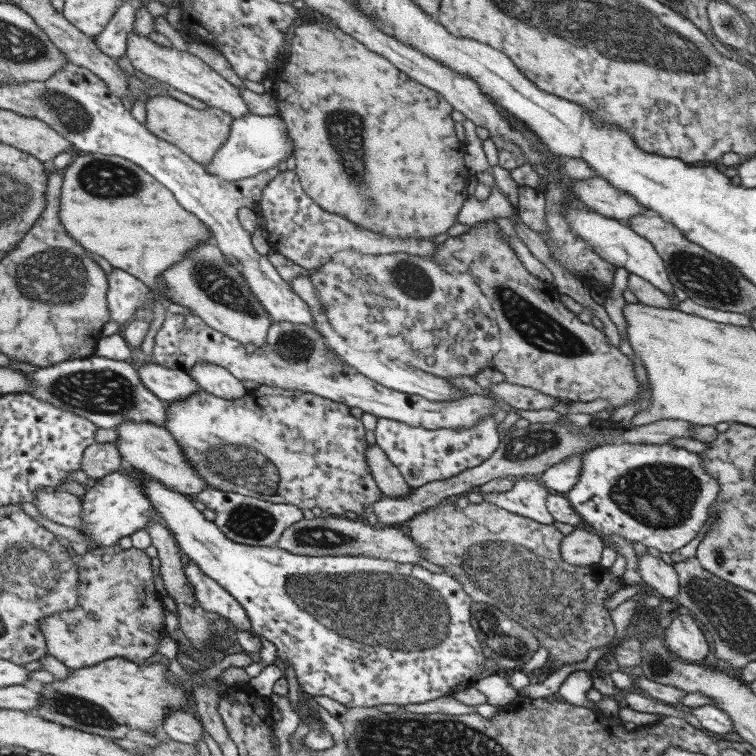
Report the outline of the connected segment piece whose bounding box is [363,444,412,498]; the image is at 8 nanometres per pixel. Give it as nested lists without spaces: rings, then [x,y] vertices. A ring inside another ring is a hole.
[[[366,444],[365,460],[369,472],[375,481],[376,488],[387,498],[405,498],[412,491],[409,485],[405,484],[400,472],[393,466],[393,463],[376,446]]]

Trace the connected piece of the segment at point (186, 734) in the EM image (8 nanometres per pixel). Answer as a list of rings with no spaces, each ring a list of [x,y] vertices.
[[[169,710],[165,714],[162,722],[163,732],[169,736],[171,740],[181,742],[183,744],[197,744],[199,740],[203,740],[203,727],[192,714],[183,710]]]

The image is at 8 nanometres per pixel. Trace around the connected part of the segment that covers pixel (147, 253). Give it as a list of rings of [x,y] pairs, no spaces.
[[[80,153],[62,172],[63,179],[59,190],[61,204],[57,213],[59,213],[59,223],[63,225],[65,232],[79,242],[85,250],[101,256],[112,268],[119,268],[143,281],[155,298],[155,304],[152,305],[153,319],[139,346],[141,352],[149,359],[149,355],[153,352],[153,338],[166,317],[165,308],[159,302],[157,292],[155,292],[155,276],[171,264],[183,260],[183,256],[197,244],[207,242],[207,238],[212,236],[211,231],[207,230],[207,225],[204,225],[197,217],[179,206],[167,188],[131,161],[120,159],[118,156]]]

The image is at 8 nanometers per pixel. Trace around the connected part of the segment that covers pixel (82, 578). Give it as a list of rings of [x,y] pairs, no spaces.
[[[117,544],[111,547],[95,547],[93,549],[87,548],[85,553],[79,557],[72,557],[71,559],[75,561],[77,565],[78,574],[78,599],[76,604],[71,610],[65,612],[53,612],[53,614],[47,616],[45,619],[38,620],[39,631],[43,633],[43,640],[45,641],[45,646],[49,655],[57,659],[61,664],[64,664],[68,669],[75,670],[75,668],[85,668],[87,666],[93,666],[94,664],[99,664],[107,659],[115,659],[118,657],[130,660],[135,664],[142,664],[144,660],[147,660],[150,655],[157,652],[157,646],[159,638],[165,634],[163,628],[163,602],[162,595],[157,593],[157,590],[153,587],[152,577],[154,573],[151,572],[150,558],[143,552],[143,550],[137,550],[137,548],[130,547],[129,549],[121,549]]]

